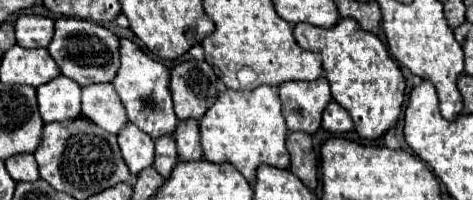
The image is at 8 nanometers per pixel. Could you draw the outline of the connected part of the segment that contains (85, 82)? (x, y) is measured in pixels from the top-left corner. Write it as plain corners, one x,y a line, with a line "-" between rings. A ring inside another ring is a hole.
57,18
55,20
55,34
49,44
49,54
59,66
61,74
75,80
79,86
89,86
95,82
111,82
119,68
119,40
117,36
91,22
81,18
-
117,50
117,56
115,56

